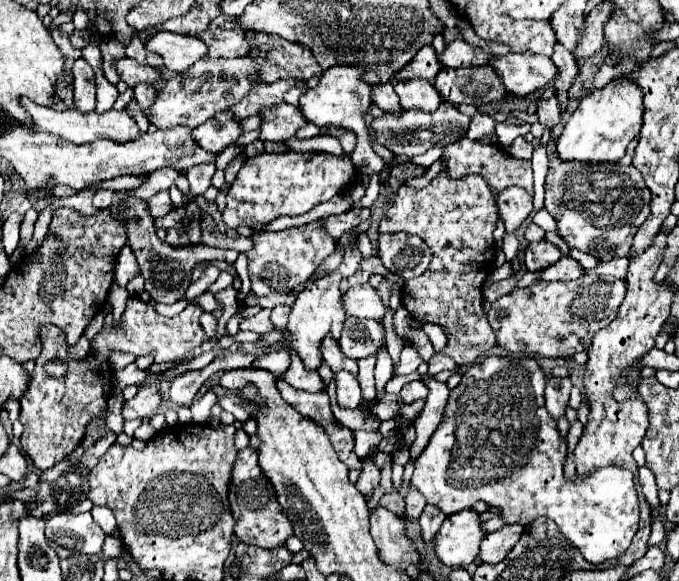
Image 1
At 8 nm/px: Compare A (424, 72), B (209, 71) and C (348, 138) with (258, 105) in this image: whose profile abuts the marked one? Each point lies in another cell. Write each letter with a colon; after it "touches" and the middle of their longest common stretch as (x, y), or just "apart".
A: apart
B: touches (244, 97)
C: apart

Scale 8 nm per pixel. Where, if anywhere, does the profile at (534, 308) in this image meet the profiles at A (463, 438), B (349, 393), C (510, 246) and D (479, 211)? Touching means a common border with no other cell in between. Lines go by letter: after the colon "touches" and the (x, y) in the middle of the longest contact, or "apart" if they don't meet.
A: touches (522, 355)
B: apart
C: apart
D: touches (491, 328)

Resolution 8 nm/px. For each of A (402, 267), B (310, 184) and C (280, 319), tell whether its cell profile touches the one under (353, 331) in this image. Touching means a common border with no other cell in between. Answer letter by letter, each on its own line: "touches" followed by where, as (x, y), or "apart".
A: apart
B: apart
C: apart

